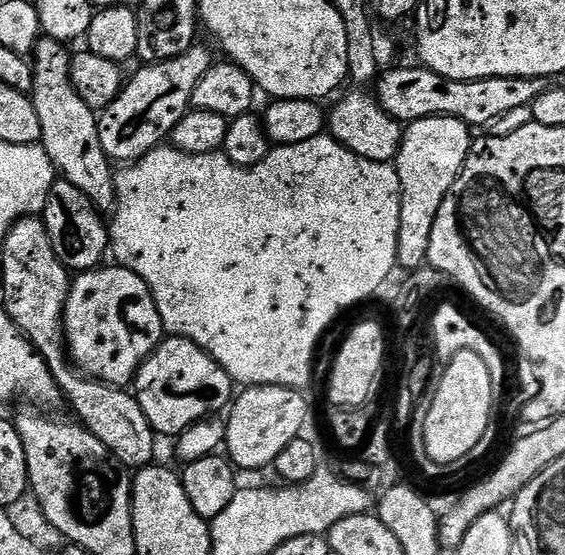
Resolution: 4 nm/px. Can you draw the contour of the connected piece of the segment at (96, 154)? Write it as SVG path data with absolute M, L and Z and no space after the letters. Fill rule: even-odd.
M40 36L35 45L33 87L29 96L35 108L37 123L41 123L41 144L49 155L51 166L62 180L73 183L77 191L89 195L96 209L111 211L115 207L113 162L101 147L96 110L90 109L73 87L71 59L68 46L48 37Z

